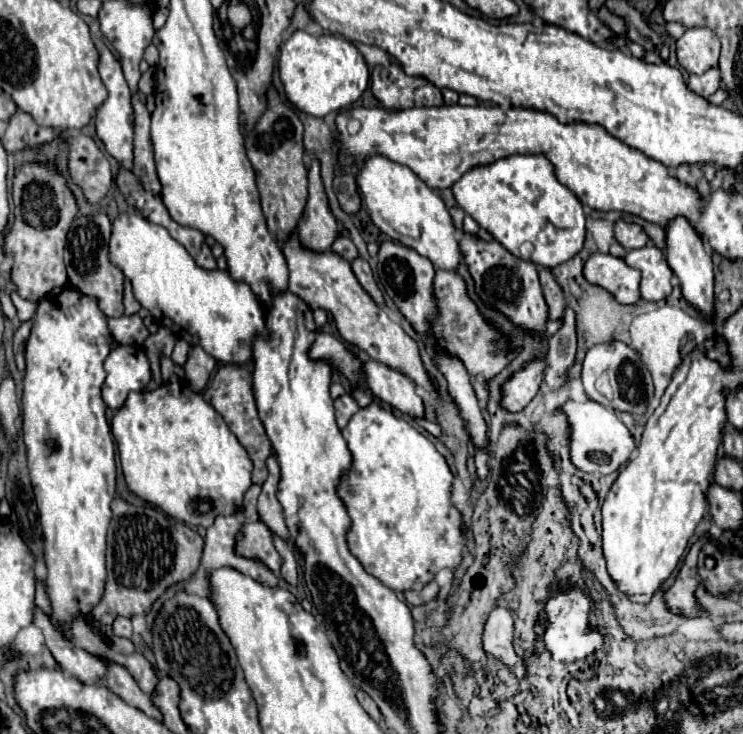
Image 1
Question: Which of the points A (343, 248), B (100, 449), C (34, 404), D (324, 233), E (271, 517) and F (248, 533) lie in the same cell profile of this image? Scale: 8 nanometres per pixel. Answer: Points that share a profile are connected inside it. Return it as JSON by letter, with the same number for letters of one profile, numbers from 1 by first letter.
{"A":1,"B":2,"C":2,"D":3,"E":4,"F":5}

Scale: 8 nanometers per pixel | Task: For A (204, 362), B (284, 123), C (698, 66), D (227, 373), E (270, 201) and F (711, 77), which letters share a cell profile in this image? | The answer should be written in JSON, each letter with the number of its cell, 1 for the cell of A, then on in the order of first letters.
{"A":1,"B":2,"C":3,"D":4,"E":2,"F":5}

